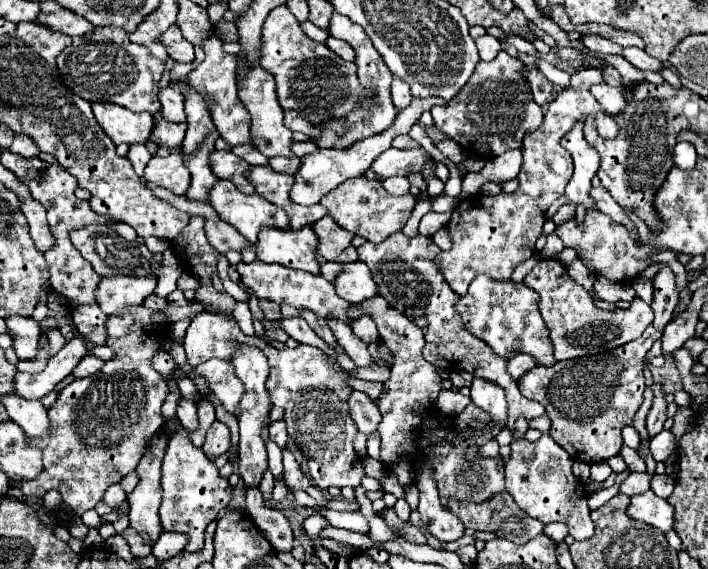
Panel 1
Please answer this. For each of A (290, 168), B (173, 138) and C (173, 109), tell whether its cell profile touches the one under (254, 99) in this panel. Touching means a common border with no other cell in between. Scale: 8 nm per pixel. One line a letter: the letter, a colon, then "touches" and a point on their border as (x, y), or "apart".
A: touches (281, 156)
B: apart
C: apart

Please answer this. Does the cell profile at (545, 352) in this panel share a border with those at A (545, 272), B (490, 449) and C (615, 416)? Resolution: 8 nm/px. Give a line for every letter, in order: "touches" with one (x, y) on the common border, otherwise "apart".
A: touches (542, 318)
B: apart
C: touches (545, 365)

